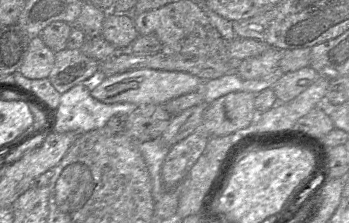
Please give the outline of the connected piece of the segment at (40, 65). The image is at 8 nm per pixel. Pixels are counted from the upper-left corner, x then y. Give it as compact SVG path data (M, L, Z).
M34 37L19 72L27 79L47 79L54 66L55 53L49 49L41 37Z

